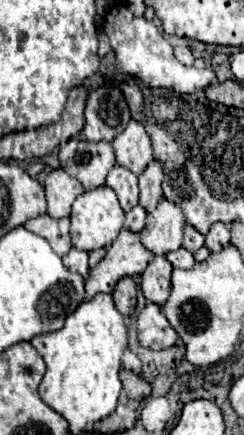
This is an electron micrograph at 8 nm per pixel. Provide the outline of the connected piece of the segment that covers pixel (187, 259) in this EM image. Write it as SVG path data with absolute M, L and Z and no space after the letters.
M180 247L178 251L166 253L166 259L172 263L172 267L180 267L180 269L188 269L194 265L194 255L184 247Z

